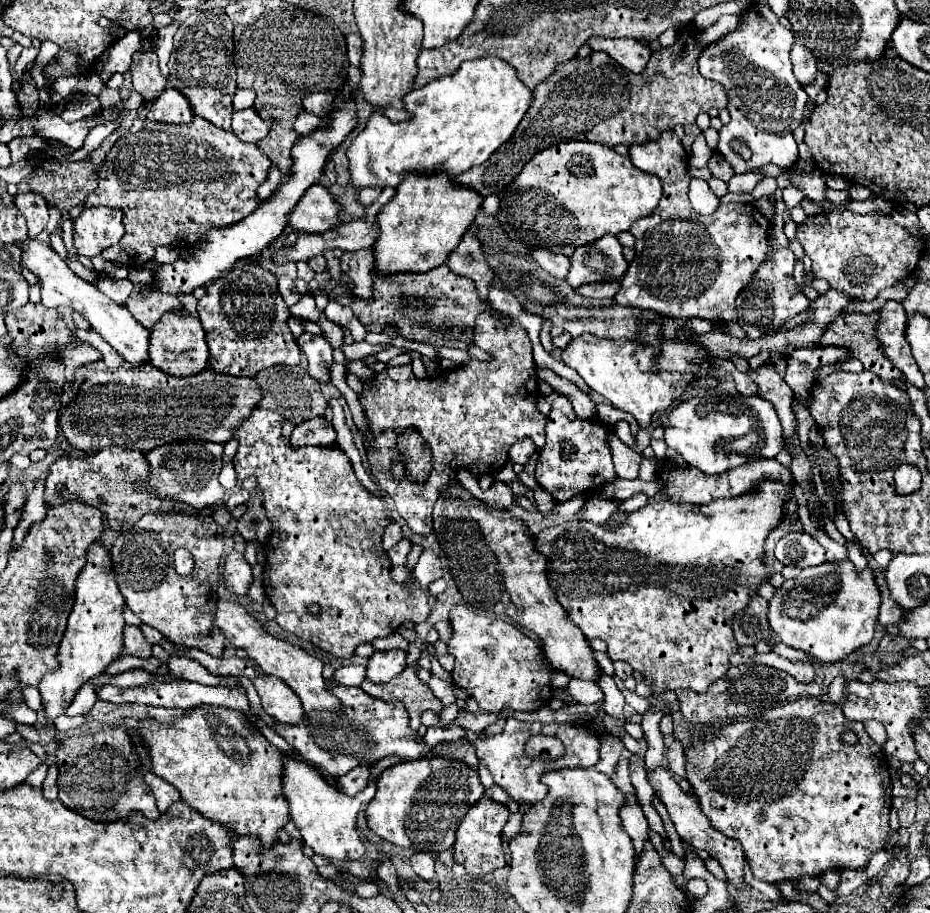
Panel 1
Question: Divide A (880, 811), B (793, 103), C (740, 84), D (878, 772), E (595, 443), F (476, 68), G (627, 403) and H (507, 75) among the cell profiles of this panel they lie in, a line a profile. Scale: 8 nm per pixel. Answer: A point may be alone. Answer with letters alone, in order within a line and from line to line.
A D
B C
E
F H
G

